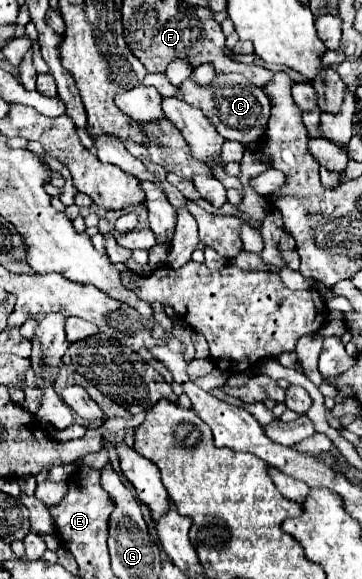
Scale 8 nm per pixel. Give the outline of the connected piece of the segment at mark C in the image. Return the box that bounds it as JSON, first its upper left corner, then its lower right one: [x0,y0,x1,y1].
[177,73,269,147]

